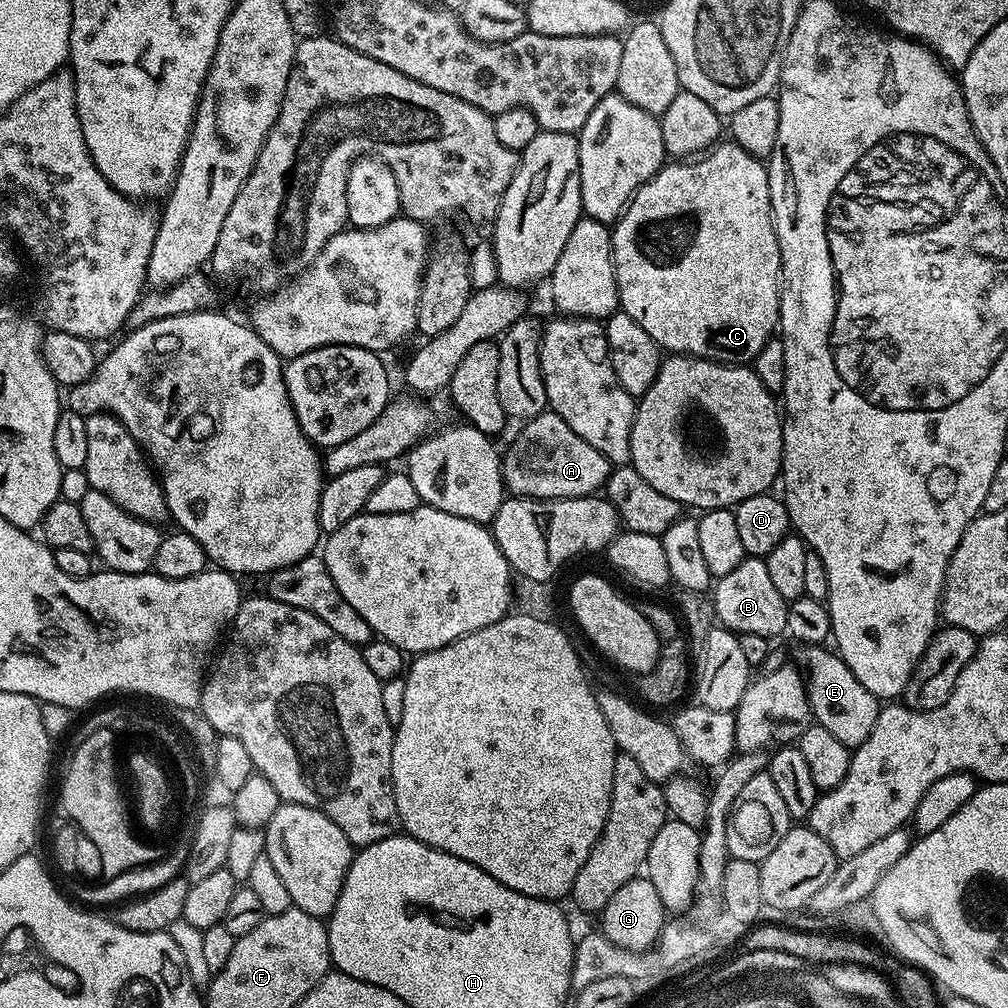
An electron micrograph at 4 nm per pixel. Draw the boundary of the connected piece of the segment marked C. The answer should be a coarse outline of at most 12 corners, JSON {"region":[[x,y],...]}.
{"region":[[764,160],[668,162],[612,233],[661,349],[751,365],[780,322]]}

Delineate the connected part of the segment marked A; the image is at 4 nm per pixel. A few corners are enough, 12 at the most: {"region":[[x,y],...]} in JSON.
{"region":[[556,412],[502,452],[505,489],[529,500],[599,493],[613,465]]}

